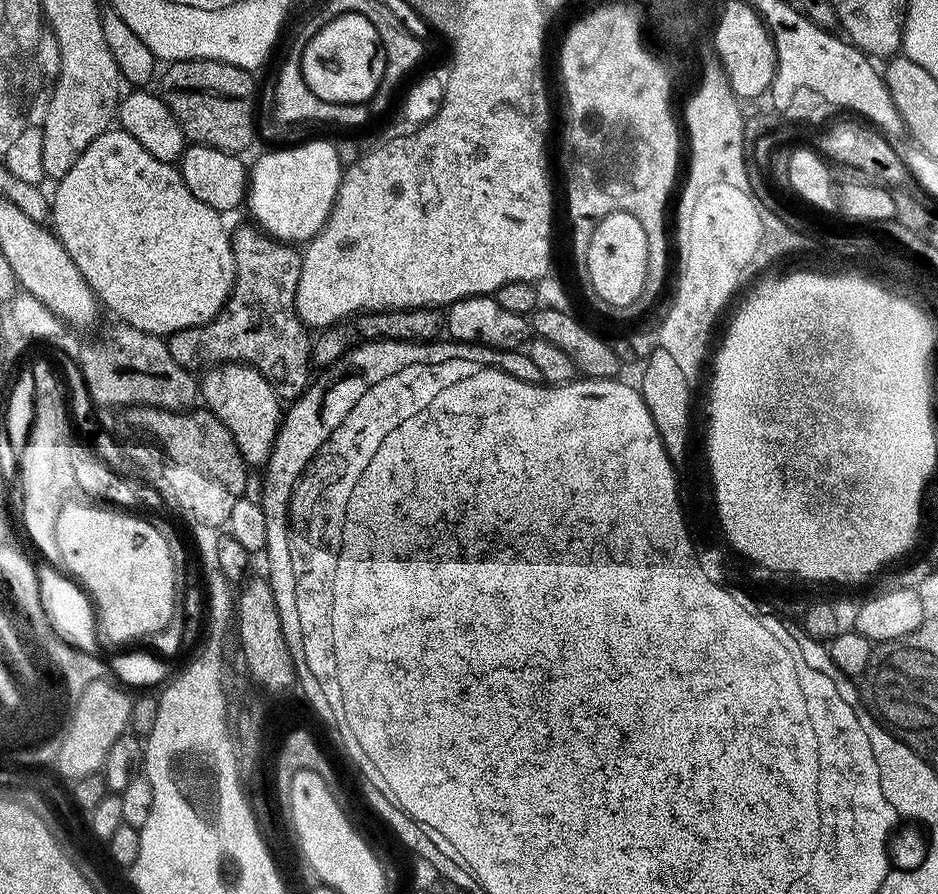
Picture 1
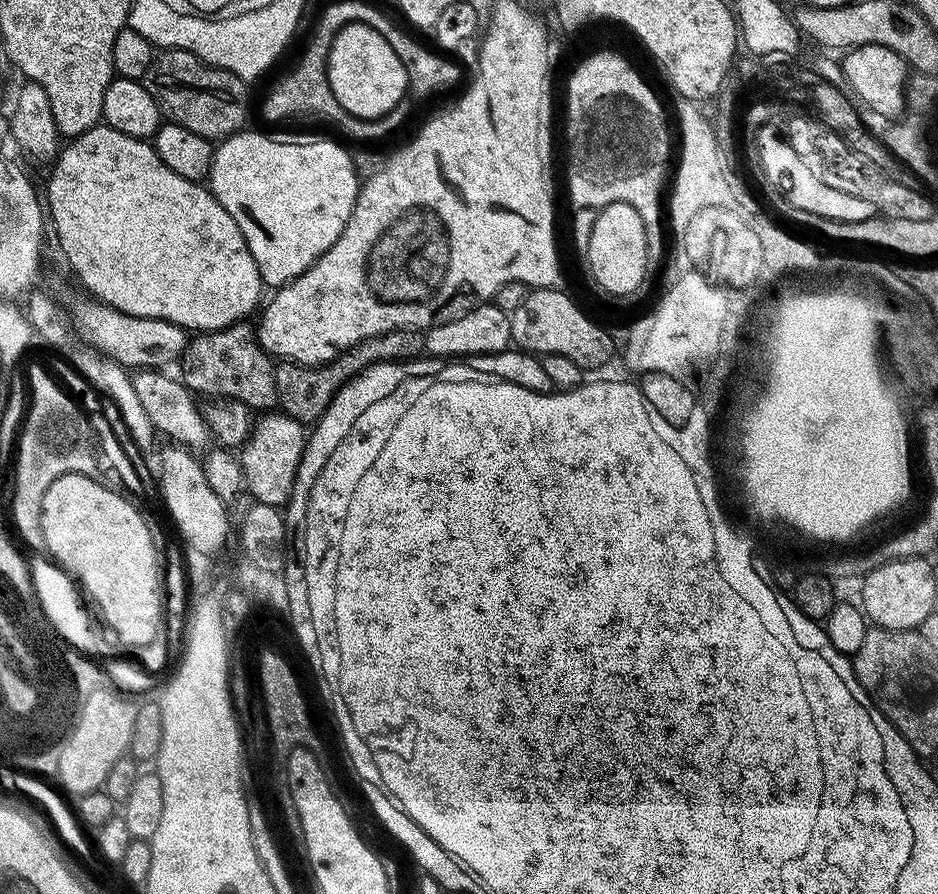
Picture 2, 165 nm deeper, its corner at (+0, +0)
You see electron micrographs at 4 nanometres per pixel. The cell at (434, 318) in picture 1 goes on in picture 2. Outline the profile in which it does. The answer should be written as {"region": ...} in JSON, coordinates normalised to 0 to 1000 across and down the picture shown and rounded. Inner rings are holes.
{"region":[[[434,367],[403,374],[373,387],[362,398],[344,409],[325,409],[310,405],[299,405],[293,408],[292,417],[295,430],[297,460],[309,469],[316,469],[323,477],[336,475],[341,464],[349,459],[352,450],[369,427],[373,427],[383,416],[400,407],[421,407],[432,403],[441,403],[453,397],[453,372]]]}

